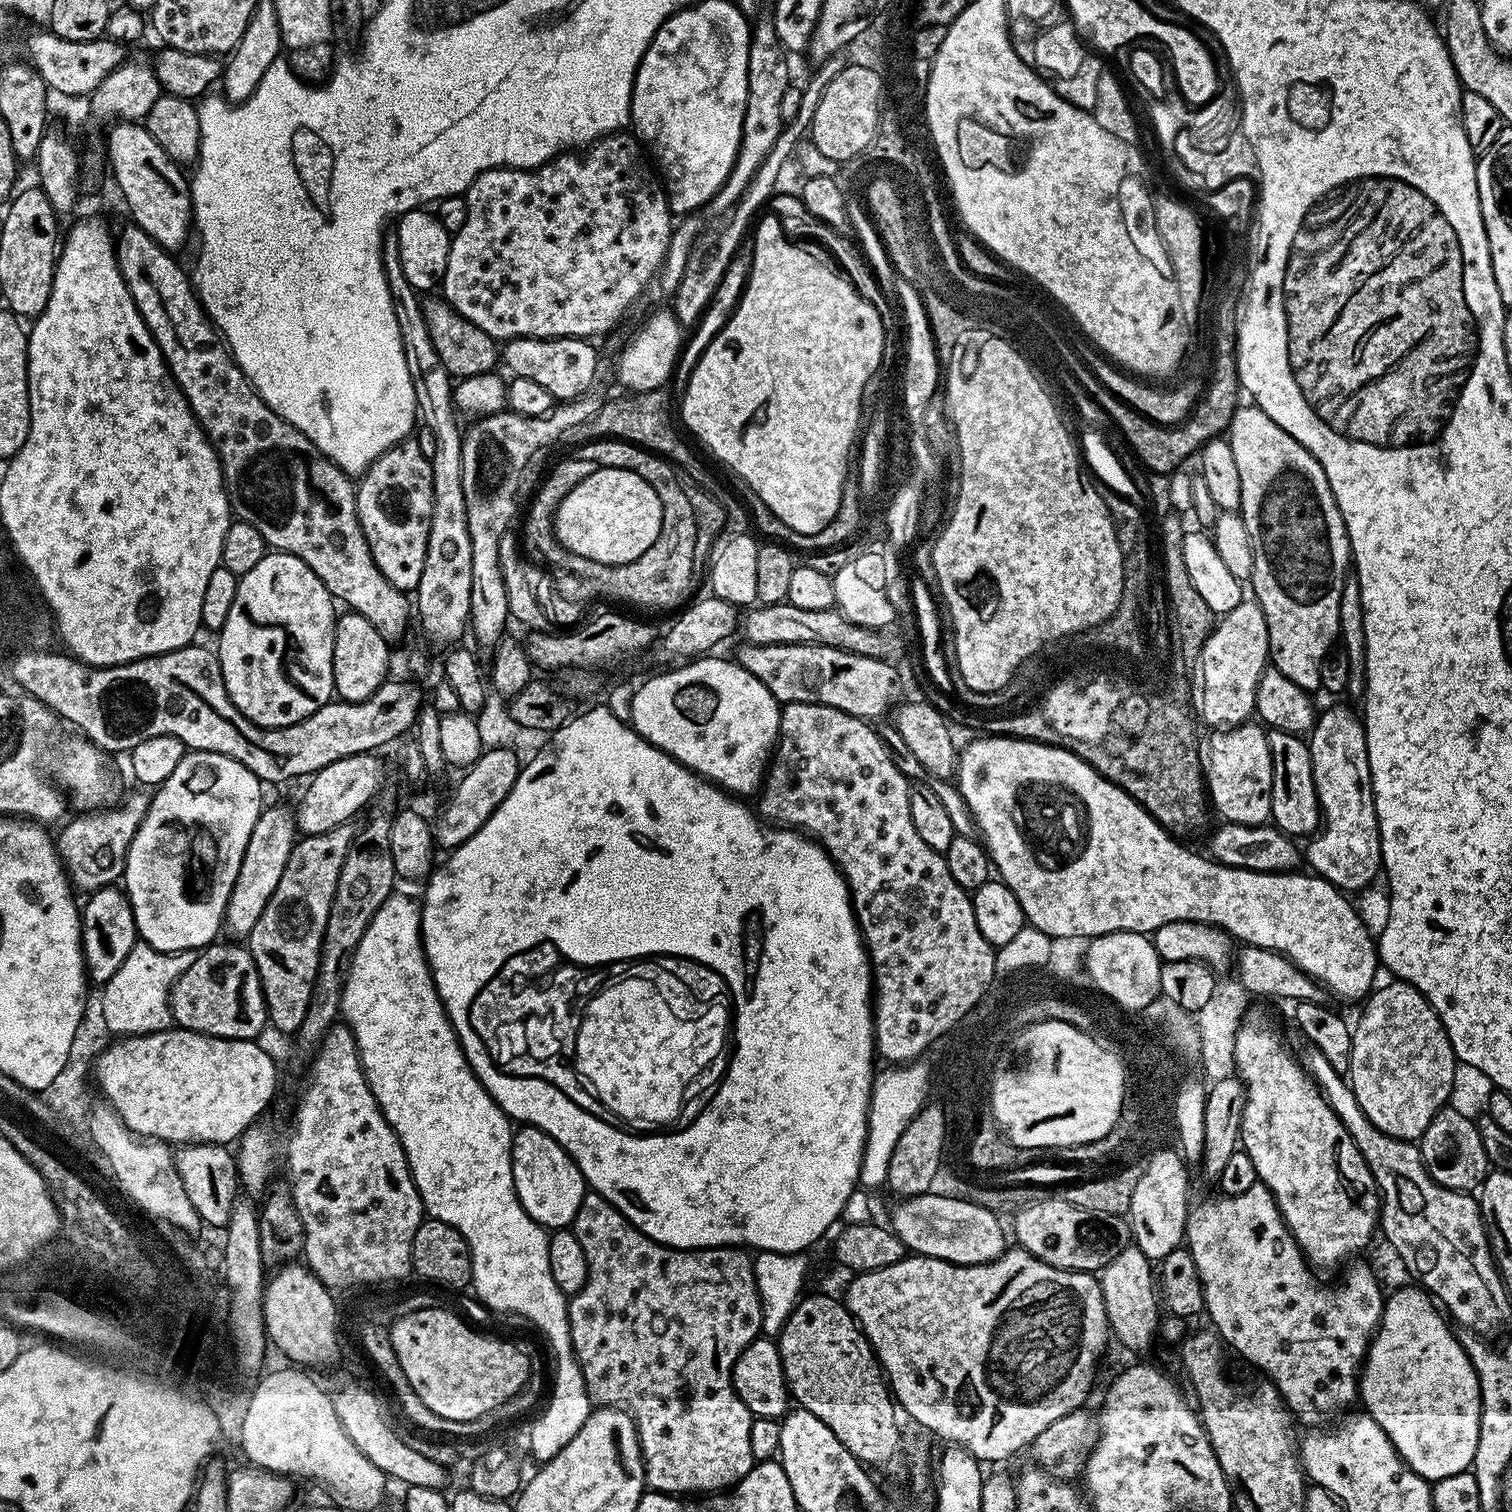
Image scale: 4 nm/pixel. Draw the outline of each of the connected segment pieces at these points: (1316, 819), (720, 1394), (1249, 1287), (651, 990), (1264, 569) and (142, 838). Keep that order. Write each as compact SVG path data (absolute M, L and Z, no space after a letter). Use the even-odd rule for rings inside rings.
M1268 732L1274 766L1272 787L1271 823L1281 832L1293 837L1307 837L1321 827L1320 803L1316 801L1316 787L1312 781L1312 759L1307 743L1299 735L1290 732Z
M591 1190L585 1191L582 1206L578 1206L578 1214L572 1219L570 1231L576 1235L578 1242L582 1242L582 1254L586 1254L588 1267L586 1286L575 1292L568 1300L568 1321L572 1353L575 1354L578 1366L582 1370L589 1401L596 1408L623 1408L632 1415L644 1459L644 1478L651 1491L669 1494L685 1494L684 1492L716 1494L721 1490L731 1489L739 1480L746 1478L746 1474L750 1474L754 1463L750 1448L750 1430L754 1417L732 1385L732 1367L738 1362L742 1350L746 1350L748 1343L757 1339L762 1332L760 1326L762 1306L754 1278L753 1257L740 1246L669 1248L668 1245L650 1239L645 1232L635 1228L611 1202Z
M1257 1182L1246 1190L1246 1194L1237 1196L1217 1195L1217 1200L1204 1200L1200 1205L1193 1207L1188 1214L1188 1230L1186 1233L1186 1247L1188 1253L1194 1258L1194 1266L1198 1270L1198 1278L1202 1282L1204 1291L1204 1312L1212 1319L1211 1327L1225 1345L1228 1344L1244 1360L1249 1360L1260 1372L1265 1372L1267 1379L1280 1391L1284 1397L1285 1405L1297 1421L1300 1420L1304 1426L1320 1426L1323 1420L1331 1418L1335 1412L1343 1413L1351 1409L1358 1400L1358 1377L1364 1358L1368 1354L1368 1346L1372 1343L1372 1338L1376 1334L1376 1328L1380 1325L1382 1310L1386 1299L1386 1292L1380 1289L1380 1284L1376 1281L1376 1276L1364 1264L1353 1263L1343 1269L1344 1277L1336 1284L1336 1292L1324 1292L1322 1285L1316 1281L1317 1273L1313 1271L1302 1251L1296 1244L1296 1239L1292 1237L1292 1231L1286 1226L1284 1215L1278 1210L1276 1200L1272 1192L1266 1185Z
M685 964L678 965L677 968L652 968L642 978L637 980L624 980L624 984L616 984L612 992L604 992L596 1004L588 1004L584 1007L584 1017L580 1019L580 1028L576 1032L576 1055L574 1057L574 1067L581 1077L586 1081L587 1087L607 1106L614 1114L618 1114L627 1120L634 1120L637 1124L672 1124L680 1116L680 1111L684 1108L684 1103L688 1100L688 1095L692 1092L692 1087L696 1084L696 1079L715 1062L720 1056L720 1051L724 1048L724 1040L729 1039L729 1032L724 1029L724 991L720 990L720 980L712 976L712 972L704 972L704 968L691 968ZM708 1000L712 1000L712 1016L708 1016Z
M1255 406L1237 407L1226 439L1234 450L1238 478L1242 478L1242 502L1238 511L1244 519L1246 534L1250 534L1250 550L1254 550L1251 595L1262 606L1266 618L1271 667L1286 674L1290 682L1302 686L1309 694L1315 693L1320 688L1320 664L1329 655L1328 647L1332 640L1334 644L1340 630L1342 586L1350 572L1344 519L1322 466L1263 410Z
M188 750L185 751L182 762L178 762L174 774L170 774L170 778L166 778L166 782L151 793L146 818L142 818L128 847L128 861L124 864L122 877L122 891L128 895L136 923L136 935L143 943L149 944L159 952L196 952L207 948L219 937L216 935L219 934L220 928L222 932L224 911L228 905L230 890L234 886L234 878L238 878L238 866L242 866L242 854L246 854L246 842L250 842L250 830L254 830L254 822L258 822L262 811L260 788L262 788L262 781L253 772L246 770L246 766L242 766L242 762L238 762L226 754Z

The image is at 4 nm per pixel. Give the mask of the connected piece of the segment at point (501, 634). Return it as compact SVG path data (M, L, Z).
M581 398L560 402L542 416L523 416L511 410L505 410L498 414L481 416L463 433L462 442L462 494L466 502L466 526L470 532L470 566L472 567L472 614L470 617L470 632L476 635L480 644L485 644L488 650L495 649L497 644L506 636L504 627L510 624L508 615L508 599L504 579L500 573L498 562L498 542L502 534L513 527L512 519L516 516L516 491L520 484L516 479L524 472L528 459L539 448L547 444L559 441L566 430L581 424L596 413L597 401Z

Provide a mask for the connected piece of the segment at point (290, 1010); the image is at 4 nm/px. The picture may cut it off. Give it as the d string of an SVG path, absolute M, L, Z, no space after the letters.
M347 823L334 830L326 830L326 834L297 839L286 862L286 870L282 870L282 882L278 882L278 890L270 894L270 902L266 902L262 918L254 922L254 930L246 937L246 947L254 958L258 978L262 982L264 1001L268 1007L268 1024L280 1032L295 1034L302 1018L306 1018L306 1006L310 1006L310 990L318 974L326 918L330 918L330 902L338 886L338 874L342 874L342 862L346 862L348 847L357 833L357 829L352 827L351 823Z

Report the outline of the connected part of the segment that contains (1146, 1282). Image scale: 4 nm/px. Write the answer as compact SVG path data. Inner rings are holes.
M1129 1246L1102 1269L1098 1279L1108 1315L1108 1327L1115 1339L1117 1336L1128 1348L1144 1348L1152 1339L1156 1340L1162 1308L1158 1303L1158 1288L1154 1283L1153 1261L1148 1260L1142 1250Z

